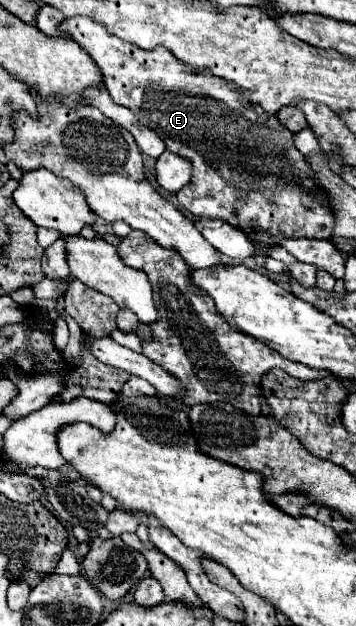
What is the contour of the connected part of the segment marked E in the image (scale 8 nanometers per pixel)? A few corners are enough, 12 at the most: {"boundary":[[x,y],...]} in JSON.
{"boundary":[[64,19],[114,103],[250,241],[332,237],[294,133],[246,91]]}

